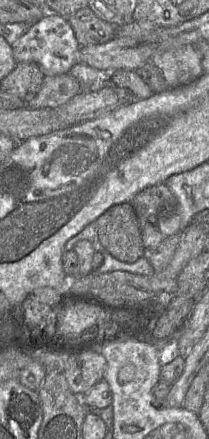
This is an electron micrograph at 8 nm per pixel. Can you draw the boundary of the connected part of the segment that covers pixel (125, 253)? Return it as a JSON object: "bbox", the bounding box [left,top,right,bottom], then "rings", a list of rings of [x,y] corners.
{"bbox":[95,203,144,263],"rings":[[[130,203],[110,207],[95,223],[97,246],[117,260],[133,263],[144,255],[140,224]]]}

